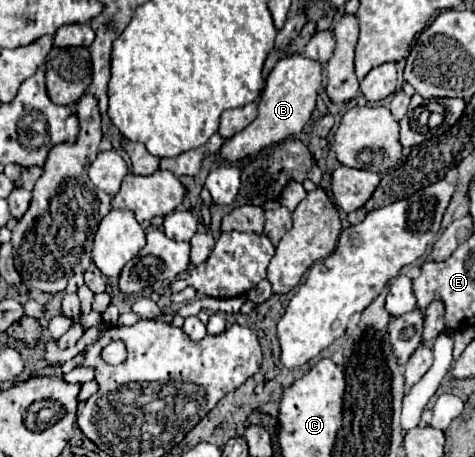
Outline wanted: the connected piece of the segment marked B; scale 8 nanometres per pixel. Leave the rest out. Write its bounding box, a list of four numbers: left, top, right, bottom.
[221,55,323,161]

